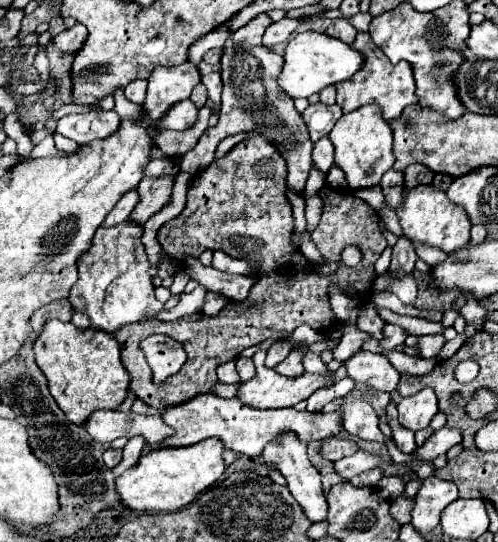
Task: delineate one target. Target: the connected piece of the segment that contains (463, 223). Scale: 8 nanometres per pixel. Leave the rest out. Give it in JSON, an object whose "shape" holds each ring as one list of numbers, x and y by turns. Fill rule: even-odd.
{"shape":[[433,184,411,188,405,196,405,202,397,208,397,216,403,234,407,238,421,242,425,246,435,246,447,254,463,248,469,242,469,230,471,230,469,216,463,212,463,208,449,202,445,192,435,188]]}

